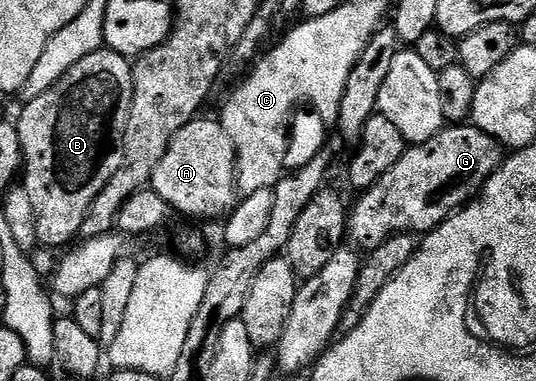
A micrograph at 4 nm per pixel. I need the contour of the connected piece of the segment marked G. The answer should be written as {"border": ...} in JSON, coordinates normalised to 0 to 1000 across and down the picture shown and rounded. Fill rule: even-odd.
{"border":[[[834,328],[800,370],[761,383],[748,423],[713,459],[694,491],[683,493],[677,512],[653,546],[647,577],[647,617],[653,635],[672,661],[701,659],[733,612],[795,612],[825,591],[843,559],[871,541],[909,483],[909,467],[927,446],[942,415],[940,388],[929,365],[912,360],[884,328]]]}

